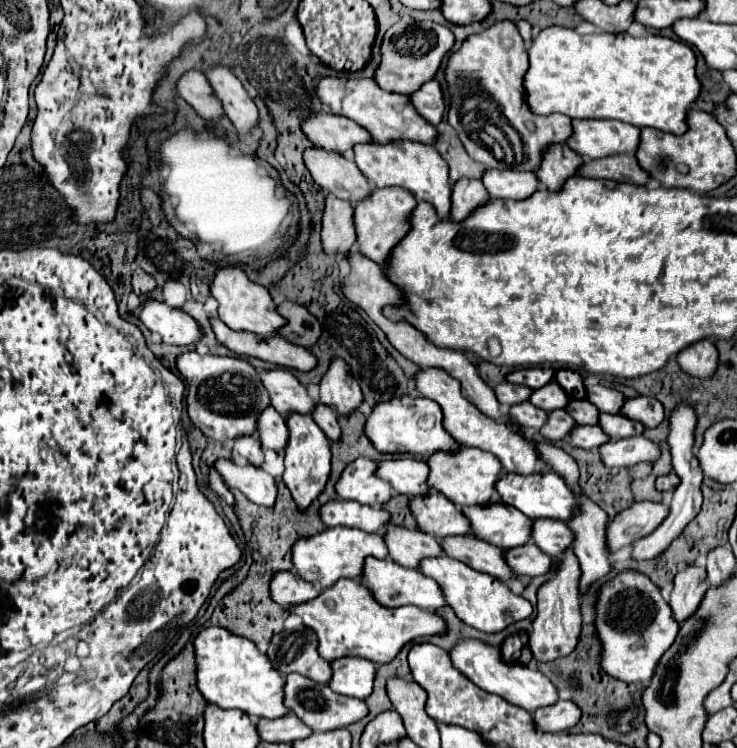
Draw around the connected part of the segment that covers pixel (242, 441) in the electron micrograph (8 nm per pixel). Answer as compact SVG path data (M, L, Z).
M237 438L235 440L235 446L233 446L235 452L239 452L241 456L245 456L253 466L261 466L263 464L263 452L261 452L261 442L257 438Z

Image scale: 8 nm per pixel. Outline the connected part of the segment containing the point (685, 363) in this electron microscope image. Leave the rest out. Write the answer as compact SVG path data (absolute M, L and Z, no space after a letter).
M701 340L679 352L677 362L689 376L711 378L715 374L715 366L719 364L719 354L711 340Z

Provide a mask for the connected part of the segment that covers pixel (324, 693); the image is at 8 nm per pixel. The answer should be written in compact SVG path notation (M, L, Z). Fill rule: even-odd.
M289 674L285 678L285 704L291 708L297 718L301 718L307 726L311 726L313 732L329 732L329 730L339 730L347 728L353 722L359 722L369 714L369 708L363 700L357 698L345 698L341 694L335 694L327 684L319 684L311 678L299 676L299 674Z

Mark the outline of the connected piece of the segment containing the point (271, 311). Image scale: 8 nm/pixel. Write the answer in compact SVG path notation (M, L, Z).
M221 268L211 282L211 294L219 302L219 318L237 332L253 332L261 338L277 336L279 328L287 324L287 320L277 312L277 306L265 286L259 286L247 278L241 268Z

